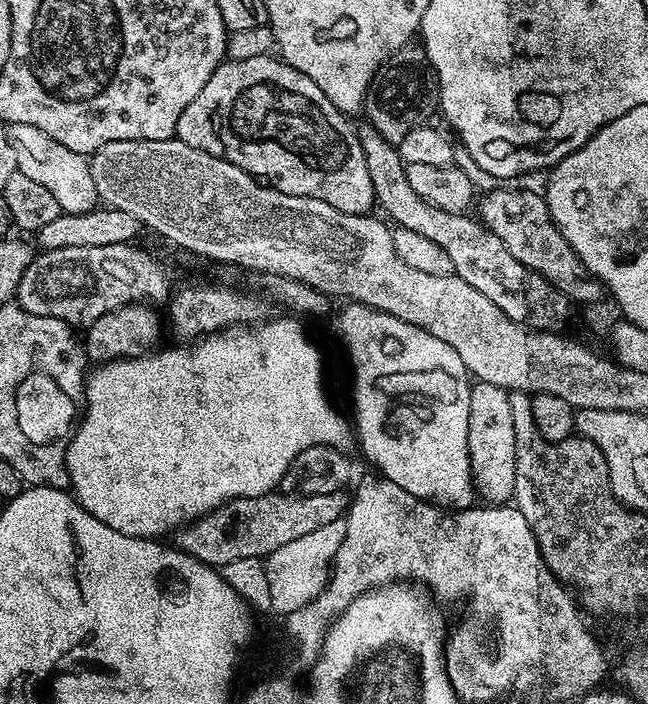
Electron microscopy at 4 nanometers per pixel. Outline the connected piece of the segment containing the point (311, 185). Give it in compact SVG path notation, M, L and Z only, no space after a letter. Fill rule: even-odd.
M269 54L241 60L225 59L223 64L219 64L214 74L210 74L210 82L202 86L198 98L182 110L176 136L188 146L230 161L279 192L318 198L322 202L330 202L334 210L362 216L373 211L371 208L376 204L376 195L370 182L370 170L366 170L360 137L348 120L351 119L339 112L334 102L318 90L318 82L306 78L306 74L294 70L294 66L282 58Z

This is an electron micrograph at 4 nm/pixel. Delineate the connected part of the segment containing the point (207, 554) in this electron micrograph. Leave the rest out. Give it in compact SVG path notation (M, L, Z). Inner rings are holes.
M343 489L330 494L271 492L238 498L179 529L178 547L180 551L213 566L231 564L238 558L260 560L278 550L278 546L286 546L329 522L341 519L349 503L349 495Z

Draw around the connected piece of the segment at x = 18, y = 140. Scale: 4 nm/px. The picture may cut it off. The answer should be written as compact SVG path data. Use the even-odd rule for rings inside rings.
M8 124L8 137L14 146L16 171L46 186L46 190L50 190L58 201L61 213L76 215L97 207L98 197L91 178L90 160L85 153L70 150L70 146L62 146L62 142L54 142L54 138L50 138L50 134L42 134L38 126Z

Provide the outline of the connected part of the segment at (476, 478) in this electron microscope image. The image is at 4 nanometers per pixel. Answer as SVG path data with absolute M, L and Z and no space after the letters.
M472 384L470 418L468 419L468 454L472 467L472 483L477 497L484 502L508 502L513 499L516 473L514 418L510 415L508 392L498 386Z

